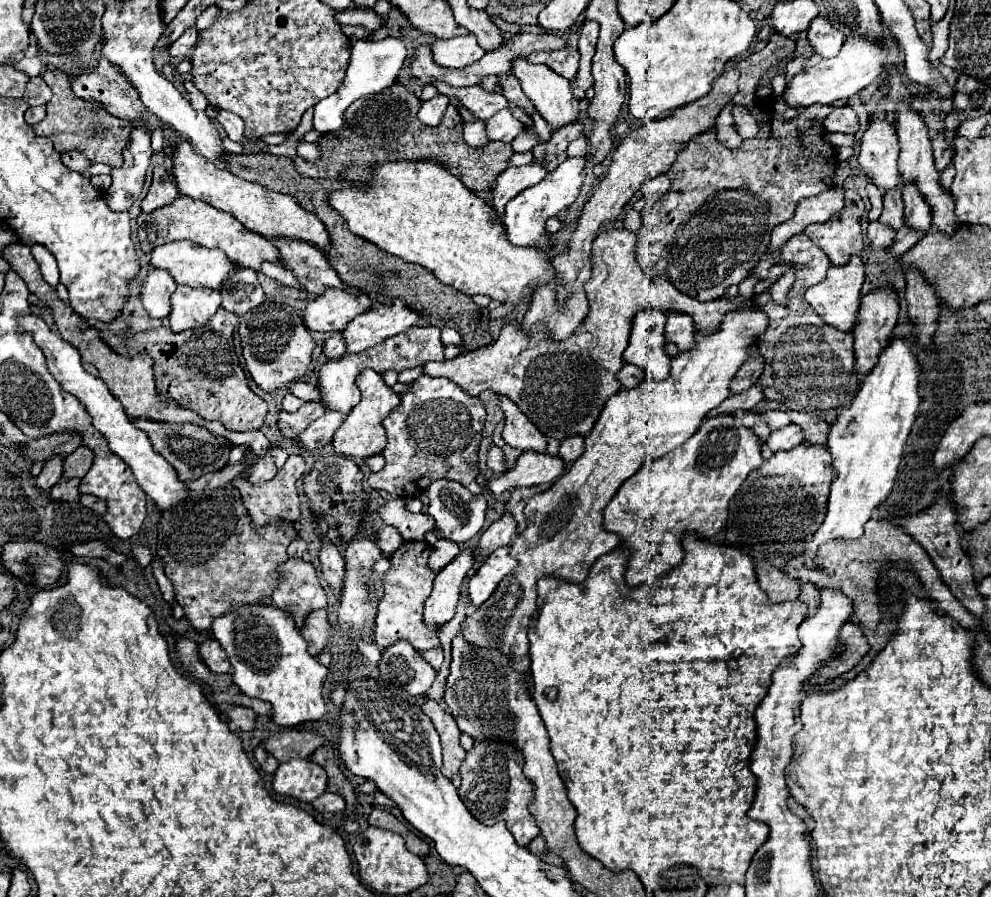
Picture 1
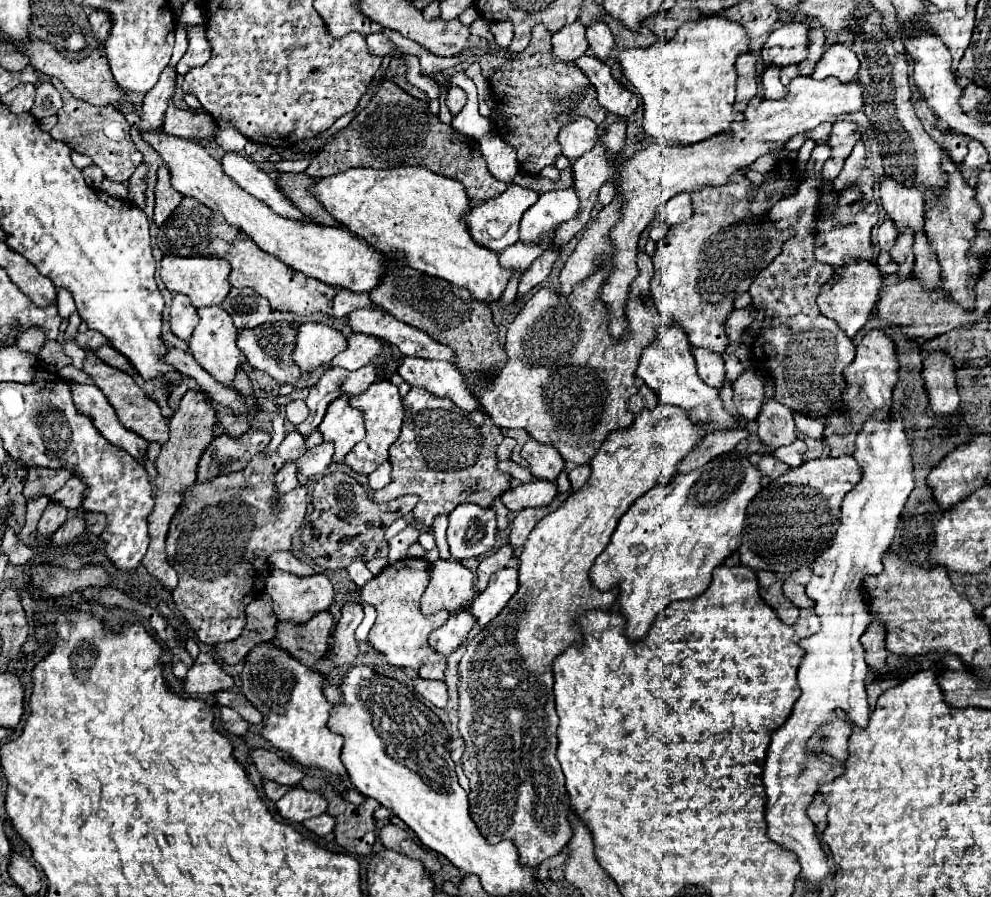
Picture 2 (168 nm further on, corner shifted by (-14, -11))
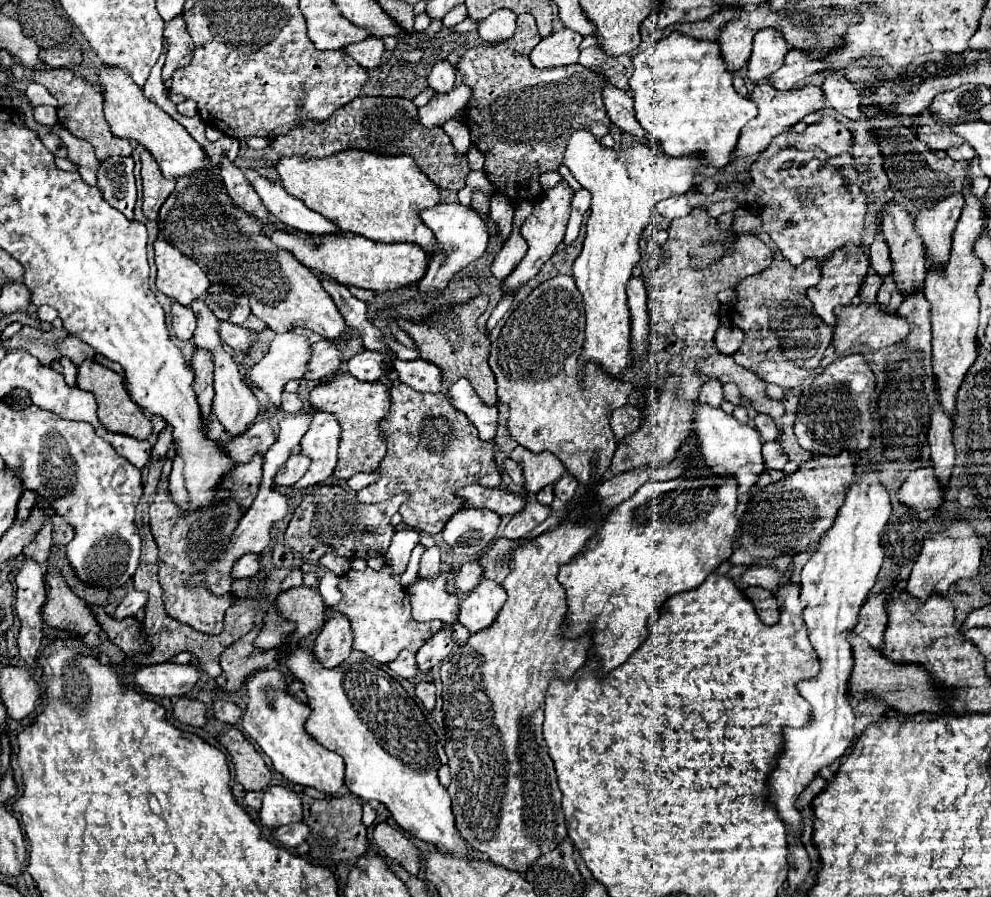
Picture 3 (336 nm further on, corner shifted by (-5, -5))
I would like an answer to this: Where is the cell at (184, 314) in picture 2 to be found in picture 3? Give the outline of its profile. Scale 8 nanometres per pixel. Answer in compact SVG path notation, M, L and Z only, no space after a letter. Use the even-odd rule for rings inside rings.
M172 303L172 329L178 339L190 339L196 329L196 317L190 307Z

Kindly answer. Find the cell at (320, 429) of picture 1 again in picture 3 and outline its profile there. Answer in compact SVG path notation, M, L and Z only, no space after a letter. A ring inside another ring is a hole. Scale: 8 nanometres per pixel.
M298 453L298 455L292 455L276 473L276 483L278 485L294 485L304 473L306 469L310 467L310 457Z

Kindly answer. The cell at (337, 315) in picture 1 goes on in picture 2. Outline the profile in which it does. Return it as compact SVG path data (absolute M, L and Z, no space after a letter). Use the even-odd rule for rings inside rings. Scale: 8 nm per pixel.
M303 323L297 327L291 359L303 375L311 375L343 351L345 343L347 337L325 323Z

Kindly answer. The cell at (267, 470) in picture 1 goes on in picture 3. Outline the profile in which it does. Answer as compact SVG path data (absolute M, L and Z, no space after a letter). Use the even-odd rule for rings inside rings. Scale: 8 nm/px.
M256 453L250 463L246 465L234 465L230 473L222 477L216 489L216 503L206 505L198 511L182 511L178 505L174 505L170 491L168 491L168 475L170 475L172 461L168 459L164 463L164 471L156 489L154 503L150 507L150 527L152 535L158 543L160 551L160 573L158 581L164 589L164 603L166 613L176 617L182 623L188 623L200 633L206 635L218 635L224 629L224 613L232 605L232 595L214 597L206 585L188 587L188 581L192 581L196 575L200 575L206 565L216 561L226 545L230 545L230 537L242 517L242 511L248 509L258 493L258 483L262 479L262 455Z

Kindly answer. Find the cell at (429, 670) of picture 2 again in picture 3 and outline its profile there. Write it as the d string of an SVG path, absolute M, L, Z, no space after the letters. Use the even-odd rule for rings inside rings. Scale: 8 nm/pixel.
M402 651L390 665L388 665L398 677L402 679L412 679L418 673L418 663L416 663L416 655L410 651Z

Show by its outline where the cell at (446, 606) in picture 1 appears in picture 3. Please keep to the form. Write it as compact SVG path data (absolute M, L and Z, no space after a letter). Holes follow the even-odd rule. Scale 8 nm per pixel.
M440 629L434 637L430 637L430 641L426 641L426 645L422 645L422 649L416 653L416 661L420 665L420 671L430 671L434 665L442 663L452 647L454 647L454 639L452 639L452 629Z

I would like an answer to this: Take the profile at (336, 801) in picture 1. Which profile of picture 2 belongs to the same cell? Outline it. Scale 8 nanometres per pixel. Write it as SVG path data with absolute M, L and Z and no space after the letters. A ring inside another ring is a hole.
M323 813L323 815L319 815L319 817L313 817L313 819L307 819L307 821L303 821L303 825L305 825L305 829L313 831L313 833L319 835L319 837L325 837L325 835L331 833L333 827L335 827L331 815L327 815L327 813Z

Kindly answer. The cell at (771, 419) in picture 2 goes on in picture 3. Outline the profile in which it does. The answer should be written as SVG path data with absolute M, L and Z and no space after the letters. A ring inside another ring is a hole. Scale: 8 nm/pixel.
M760 413L760 415L756 415L754 425L756 425L756 431L760 433L762 441L776 441L778 439L778 425L772 417L766 417L764 413Z

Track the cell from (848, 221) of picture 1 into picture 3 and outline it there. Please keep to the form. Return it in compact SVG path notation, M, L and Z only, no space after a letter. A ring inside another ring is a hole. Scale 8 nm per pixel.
M782 149L772 159L756 159L750 167L750 177L752 183L748 187L744 207L762 219L764 233L770 235L792 265L800 265L810 257L824 261L830 253L834 253L834 249L840 249L846 243L862 243L868 193L860 189L858 171L852 167L852 157L848 153L830 157L824 151Z

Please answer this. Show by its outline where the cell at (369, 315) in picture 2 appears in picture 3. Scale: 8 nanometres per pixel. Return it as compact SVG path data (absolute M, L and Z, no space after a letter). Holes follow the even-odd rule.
M392 339L390 345L394 347L394 353L396 353L400 359L404 359L404 361L412 361L412 359L418 359L418 357L420 357L420 351L418 351L418 349L410 349L410 347L402 345L402 343L398 343L396 339Z

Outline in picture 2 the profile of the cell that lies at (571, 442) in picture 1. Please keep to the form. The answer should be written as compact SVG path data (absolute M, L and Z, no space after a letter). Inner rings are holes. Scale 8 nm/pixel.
M577 465L577 467L573 467L567 475L569 475L569 481L571 481L571 491L575 493L575 491L579 491L583 485L585 485L585 481L589 479L589 473L591 473L591 469L589 469L589 465Z

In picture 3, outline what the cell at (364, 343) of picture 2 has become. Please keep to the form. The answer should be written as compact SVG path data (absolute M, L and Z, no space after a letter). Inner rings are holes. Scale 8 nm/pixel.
M316 341L312 345L312 357L308 363L308 373L304 379L308 381L320 381L320 379L330 379L334 373L338 373L342 365L342 349L338 347L336 341Z

